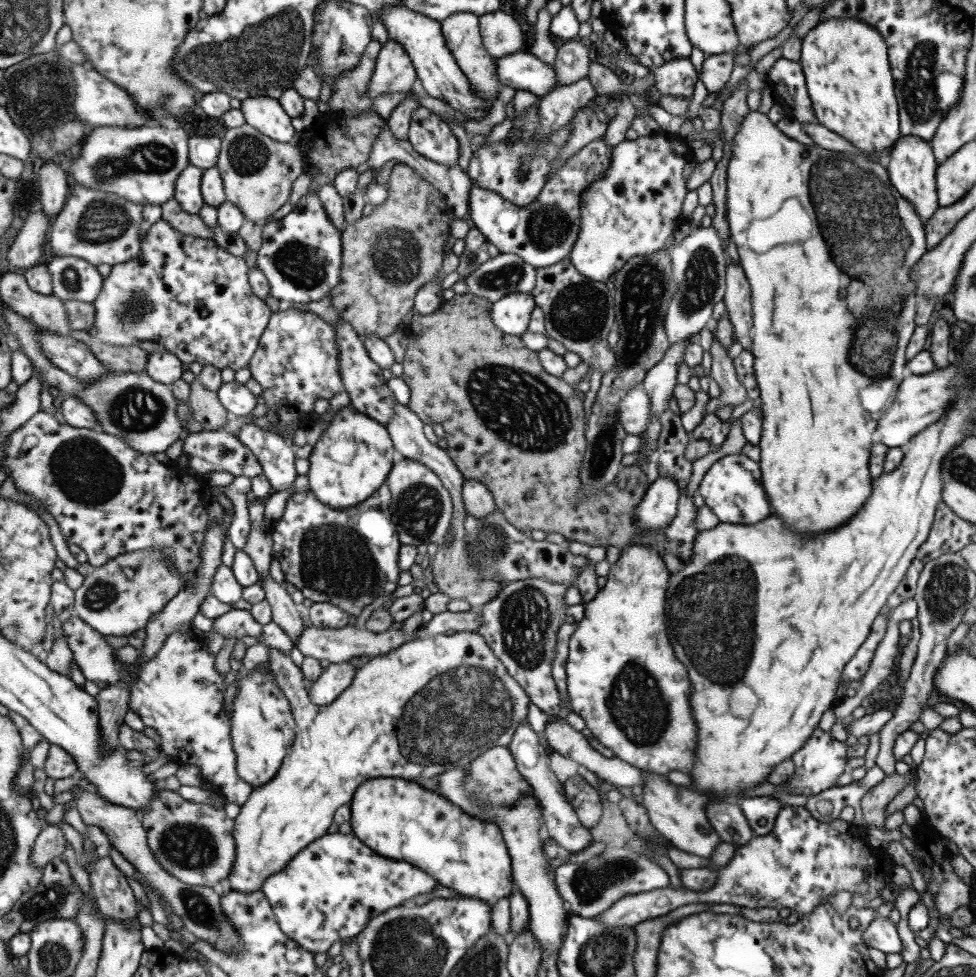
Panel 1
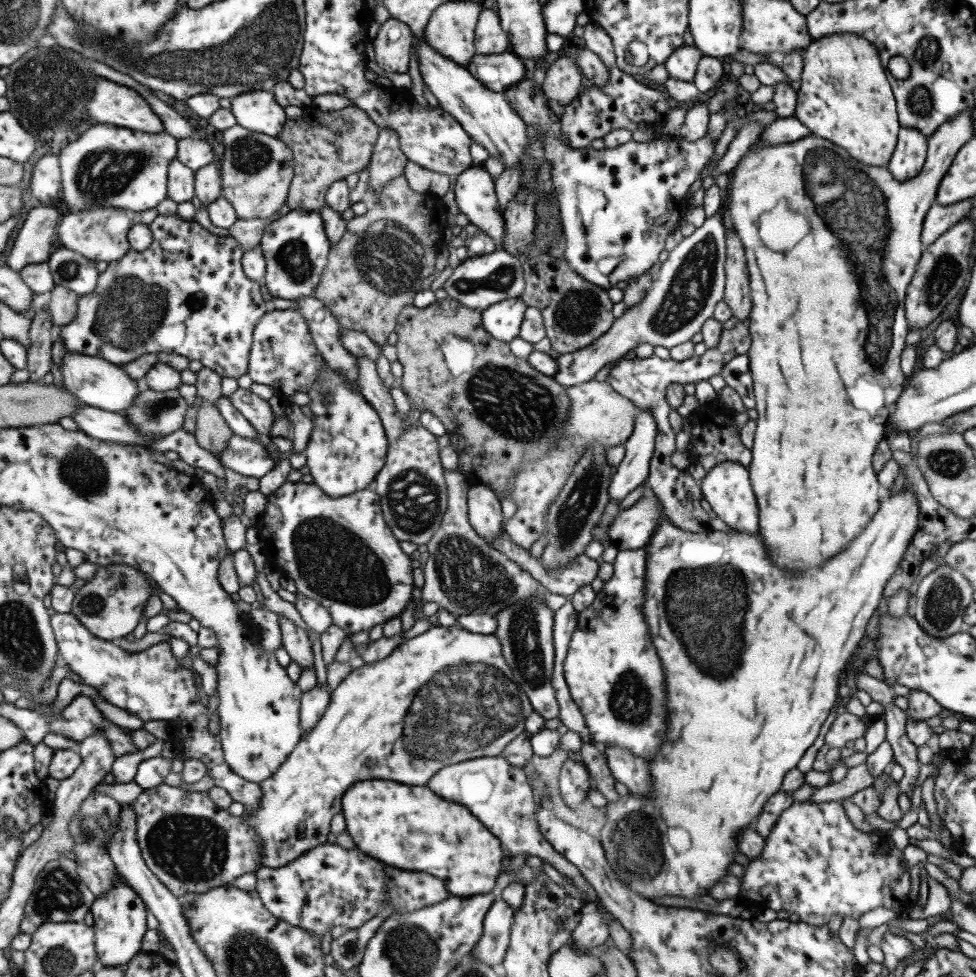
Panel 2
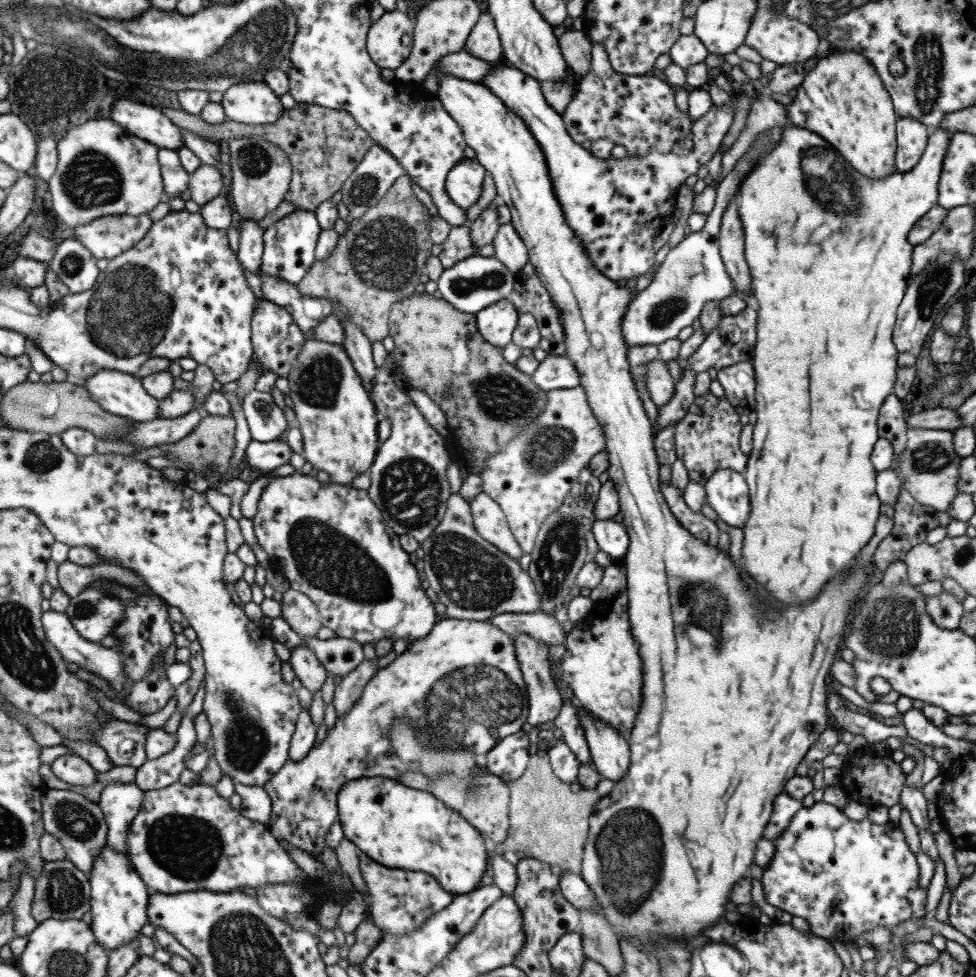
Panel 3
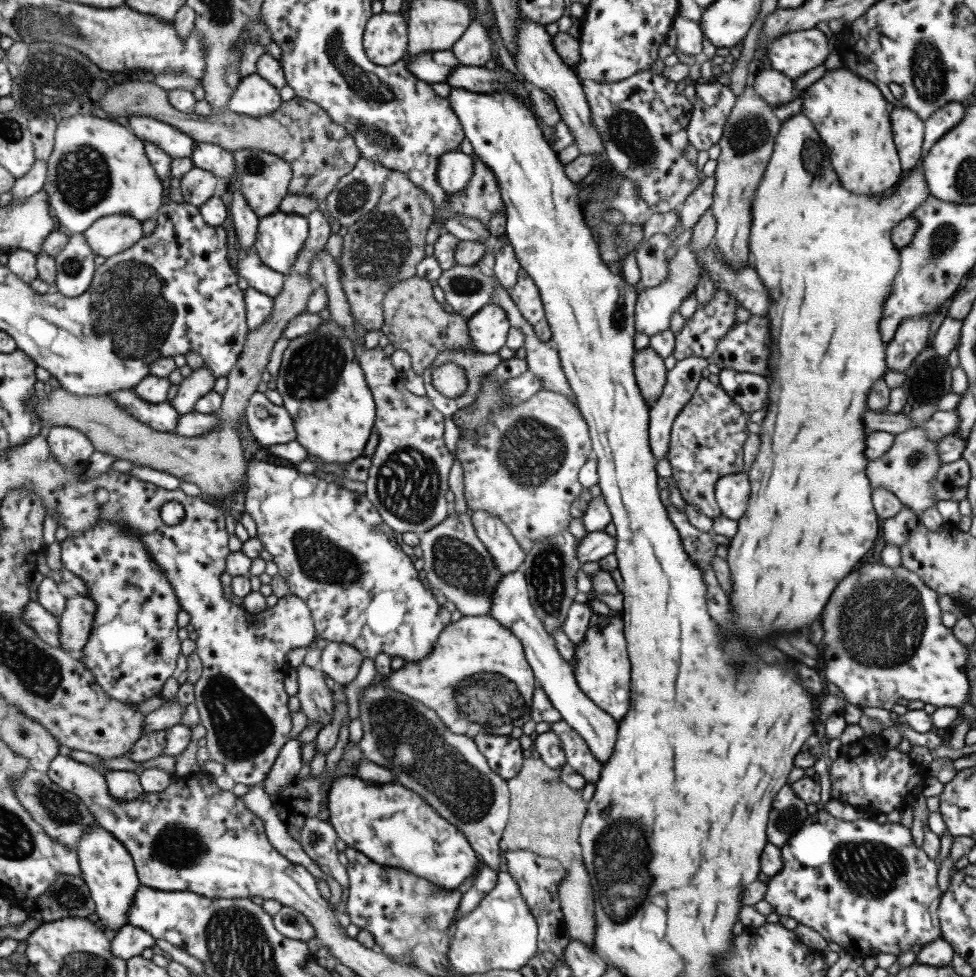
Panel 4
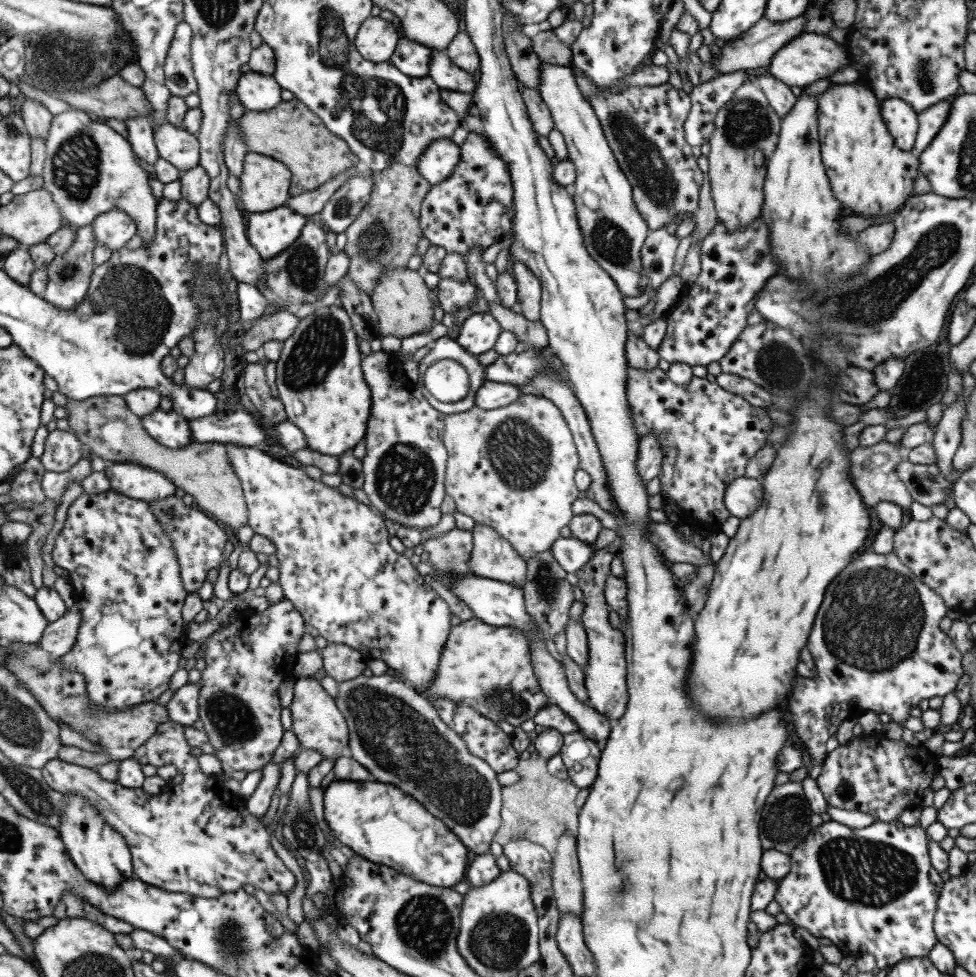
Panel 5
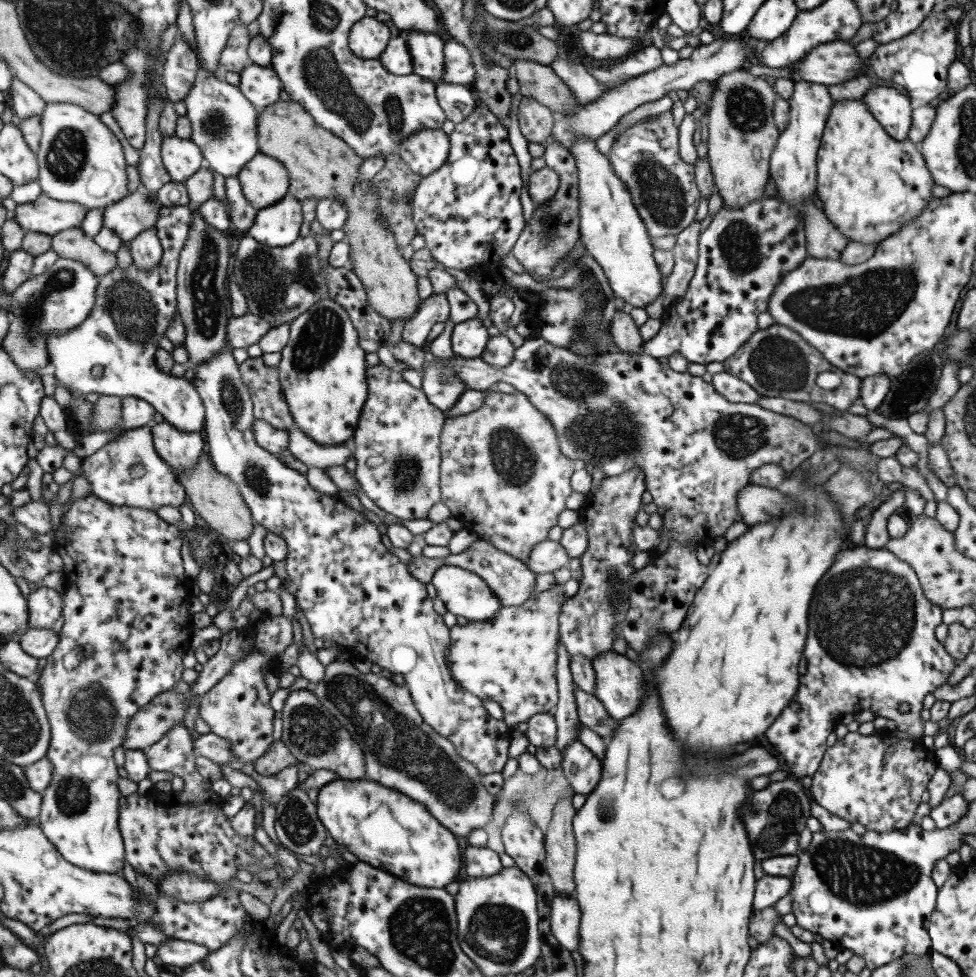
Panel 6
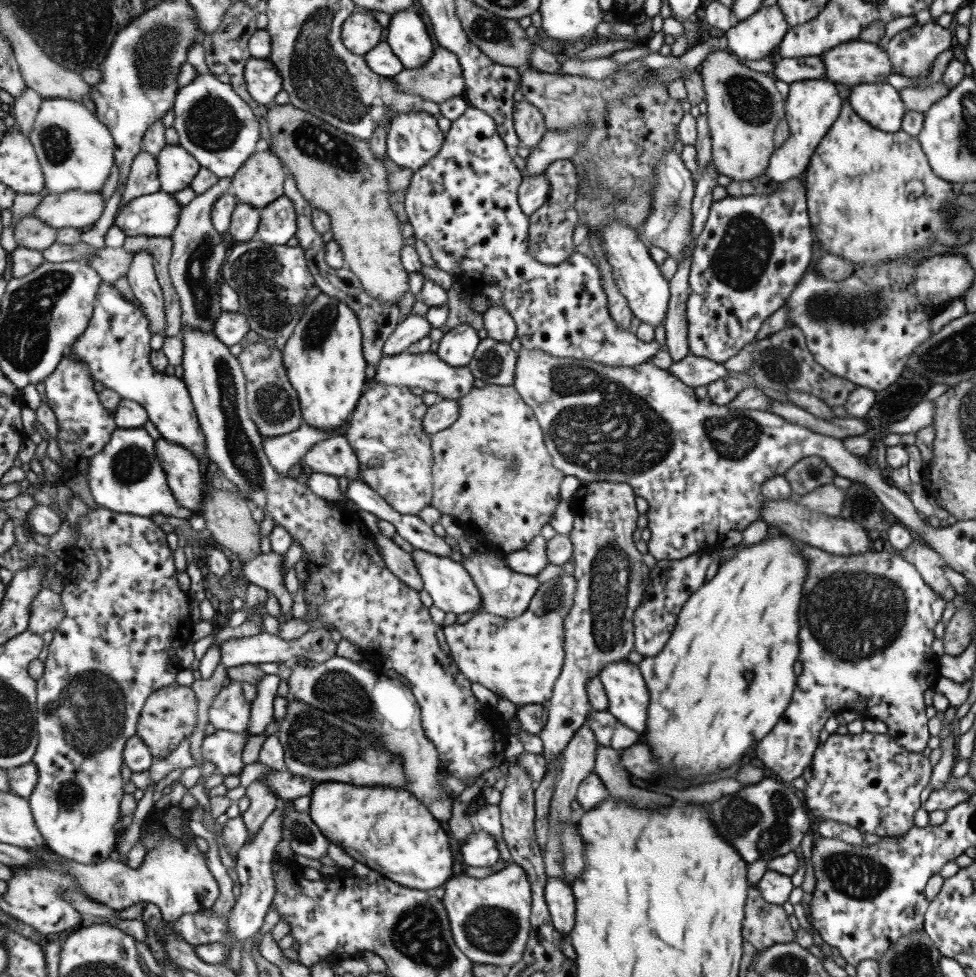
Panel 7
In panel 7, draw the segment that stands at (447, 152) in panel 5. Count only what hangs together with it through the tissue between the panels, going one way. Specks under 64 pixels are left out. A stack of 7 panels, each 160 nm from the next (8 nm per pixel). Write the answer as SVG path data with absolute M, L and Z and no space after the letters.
M411 111L410 113L397 113L388 122L385 141L385 158L394 162L397 166L411 169L412 171L425 166L430 158L433 158L443 140L443 134L439 131L436 118L423 111Z

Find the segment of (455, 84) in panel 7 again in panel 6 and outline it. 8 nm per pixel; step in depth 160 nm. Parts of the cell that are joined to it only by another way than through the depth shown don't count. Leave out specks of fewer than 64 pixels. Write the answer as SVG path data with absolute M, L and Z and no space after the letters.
M449 39L442 48L444 71L441 83L469 85L474 77L469 51L456 40Z

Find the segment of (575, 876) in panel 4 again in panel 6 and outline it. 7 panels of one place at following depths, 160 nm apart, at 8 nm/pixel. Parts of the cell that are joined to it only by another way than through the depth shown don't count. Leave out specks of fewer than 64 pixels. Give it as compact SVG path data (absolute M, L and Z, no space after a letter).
M569 797L559 799L553 808L551 822L545 830L544 866L551 885L557 895L573 896L575 842L572 832L572 819L576 810Z

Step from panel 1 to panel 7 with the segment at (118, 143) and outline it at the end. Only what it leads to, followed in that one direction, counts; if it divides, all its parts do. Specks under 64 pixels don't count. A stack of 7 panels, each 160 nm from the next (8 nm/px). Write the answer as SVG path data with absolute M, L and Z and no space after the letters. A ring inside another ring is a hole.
M63 97L43 99L35 128L28 137L46 174L49 193L61 194L83 189L88 193L100 191L111 176L114 164L114 142L109 128L96 113L91 112L81 101ZM142 248L134 253L125 277L142 316L150 322L150 331L154 334L163 331L166 328L165 299L156 278L150 250Z

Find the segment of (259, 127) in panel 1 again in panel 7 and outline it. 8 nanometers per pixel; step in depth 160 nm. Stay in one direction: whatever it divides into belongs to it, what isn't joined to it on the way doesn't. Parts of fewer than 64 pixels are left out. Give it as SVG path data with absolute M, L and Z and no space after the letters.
M250 56L242 73L249 96L257 104L266 106L272 104L273 97L282 89L282 78L268 57Z

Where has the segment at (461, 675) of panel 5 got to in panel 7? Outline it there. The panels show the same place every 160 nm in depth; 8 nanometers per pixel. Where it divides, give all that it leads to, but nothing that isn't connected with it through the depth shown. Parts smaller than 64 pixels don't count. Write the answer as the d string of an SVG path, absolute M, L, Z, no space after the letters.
M563 573L560 577L542 582L533 593L528 608L515 618L501 618L483 612L473 615L464 624L455 622L441 626L450 657L457 670L464 674L469 682L478 682L496 696L503 697L513 703L515 707L547 703L564 659L563 619L567 616L568 610L571 609L575 585L575 577Z

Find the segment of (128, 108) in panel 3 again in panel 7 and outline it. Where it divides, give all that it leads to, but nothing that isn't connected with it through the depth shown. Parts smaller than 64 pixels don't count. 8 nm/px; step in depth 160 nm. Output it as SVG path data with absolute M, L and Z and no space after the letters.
M165 145L155 157L160 190L174 194L189 187L199 163L183 147Z

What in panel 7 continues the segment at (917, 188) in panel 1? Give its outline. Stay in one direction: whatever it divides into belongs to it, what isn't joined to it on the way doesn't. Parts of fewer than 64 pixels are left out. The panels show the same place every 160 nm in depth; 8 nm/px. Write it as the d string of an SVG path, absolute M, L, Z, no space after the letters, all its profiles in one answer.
M885 82L861 83L849 89L846 100L864 122L886 133L901 130L901 117L906 108L898 90Z

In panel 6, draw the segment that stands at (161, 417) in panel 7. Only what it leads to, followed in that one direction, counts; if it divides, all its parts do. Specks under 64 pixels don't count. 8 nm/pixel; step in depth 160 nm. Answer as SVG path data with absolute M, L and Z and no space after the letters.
M192 205L161 206L154 231L162 245L162 258L151 270L139 270L138 266L129 264L127 267L111 269L107 276L103 276L101 282L101 294L98 294L95 303L95 314L91 314L83 325L69 331L67 335L55 335L47 339L50 364L55 367L55 376L60 385L72 394L85 397L87 394L99 396L135 397L151 404L155 413L159 413L165 422L169 422L181 432L197 432L202 430L204 421L203 403L195 388L187 379L176 378L168 372L163 372L157 366L155 350L158 350L160 338L165 336L167 328L170 328L176 312L176 286L175 273L178 252L185 244L190 230L190 214Z

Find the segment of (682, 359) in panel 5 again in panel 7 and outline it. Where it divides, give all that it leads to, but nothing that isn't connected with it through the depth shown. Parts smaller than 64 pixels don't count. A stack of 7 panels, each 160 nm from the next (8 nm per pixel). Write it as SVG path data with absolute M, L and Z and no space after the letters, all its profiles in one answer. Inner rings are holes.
M469 106L459 118L451 121L451 127L443 137L437 154L433 158L430 158L425 166L412 171L408 187L404 194L406 222L412 226L414 237L419 238L420 241L423 241L427 245L435 267L450 274L453 278L472 278L476 280L480 294L483 294L483 296L486 296L491 301L490 306L502 306L509 313L515 324L516 336L519 339L519 343L521 343L521 347L527 350L541 351L553 357L573 358L579 361L589 360L607 367L636 366L649 361L659 351L659 345L654 340L651 342L641 342L632 332L621 330L619 326L615 326L609 316L606 305L606 294L603 292L601 282L599 281L600 272L597 271L597 267L593 265L593 262L589 258L574 250L563 262L556 265L546 265L537 262L537 259L533 258L531 253L528 253L525 238L528 229L528 216L525 216L521 212L518 205L518 198L516 197L521 179L522 171L513 165L511 157L508 155L508 148L505 146L502 138L499 138L495 122L482 110ZM799 177L777 183L776 189L766 195L726 196L712 201L702 231L696 236L690 252L685 320L689 353L722 364L755 340L761 323L785 305L803 273L810 268L813 243L803 180Z

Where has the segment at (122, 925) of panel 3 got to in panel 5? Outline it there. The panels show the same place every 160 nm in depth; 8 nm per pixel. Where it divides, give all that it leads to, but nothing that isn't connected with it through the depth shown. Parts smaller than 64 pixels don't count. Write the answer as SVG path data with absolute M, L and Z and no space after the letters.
M64 793L64 800L67 806L61 818L61 828L57 830L79 870L91 882L99 884L103 890L109 892L133 878L133 858L129 844L99 814L99 810L95 810L95 806L79 793Z

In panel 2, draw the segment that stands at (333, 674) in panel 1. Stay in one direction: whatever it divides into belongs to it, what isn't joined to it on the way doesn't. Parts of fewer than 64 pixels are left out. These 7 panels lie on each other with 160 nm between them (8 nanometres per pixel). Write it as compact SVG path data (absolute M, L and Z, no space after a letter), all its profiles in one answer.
M326 683L321 687L316 684L311 690L300 694L298 719L301 731L311 730L324 713L330 701L329 692L325 686Z

